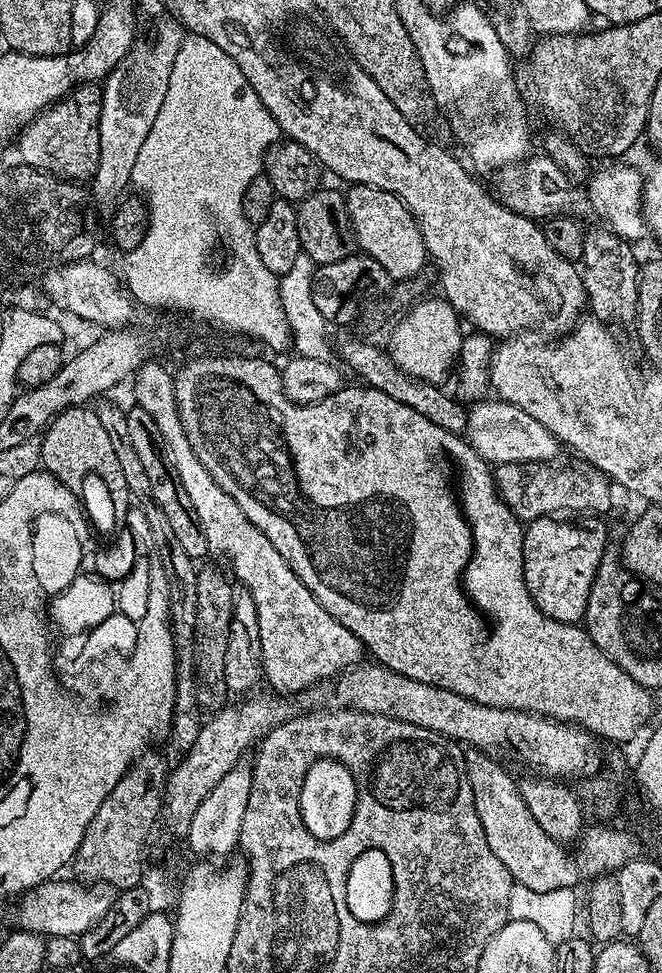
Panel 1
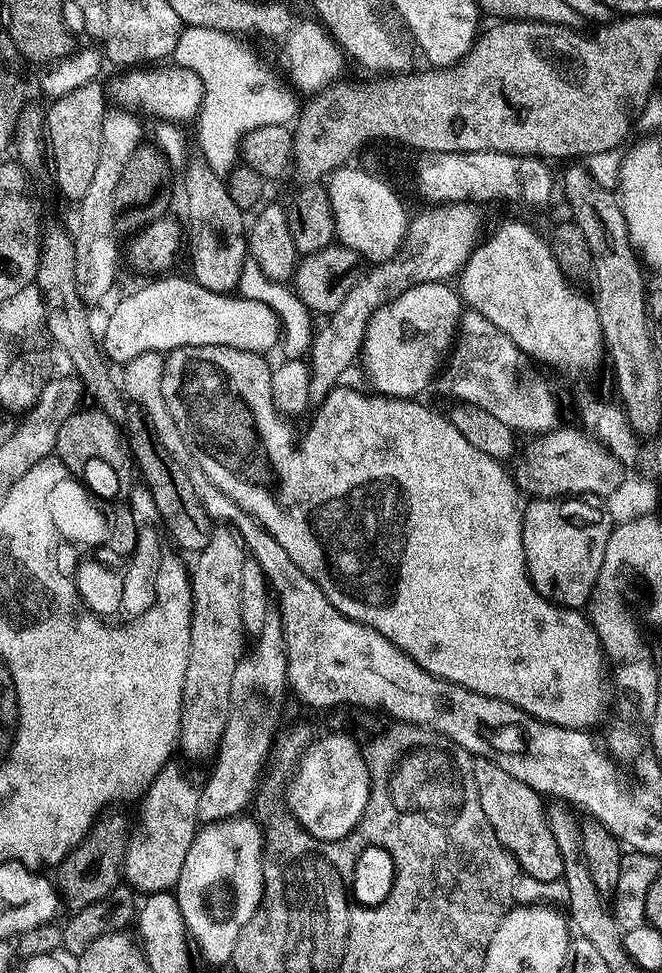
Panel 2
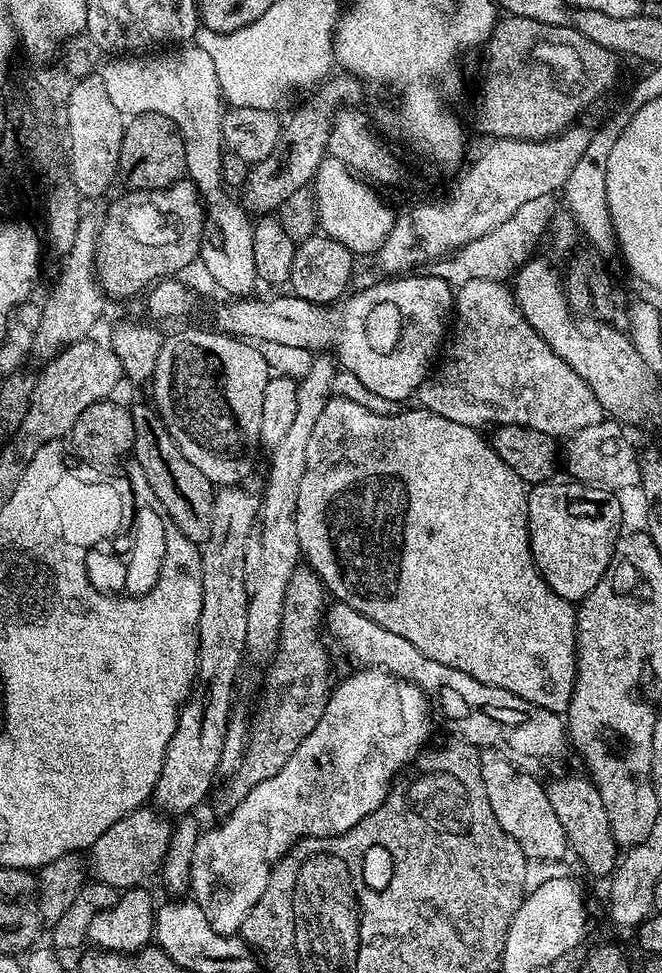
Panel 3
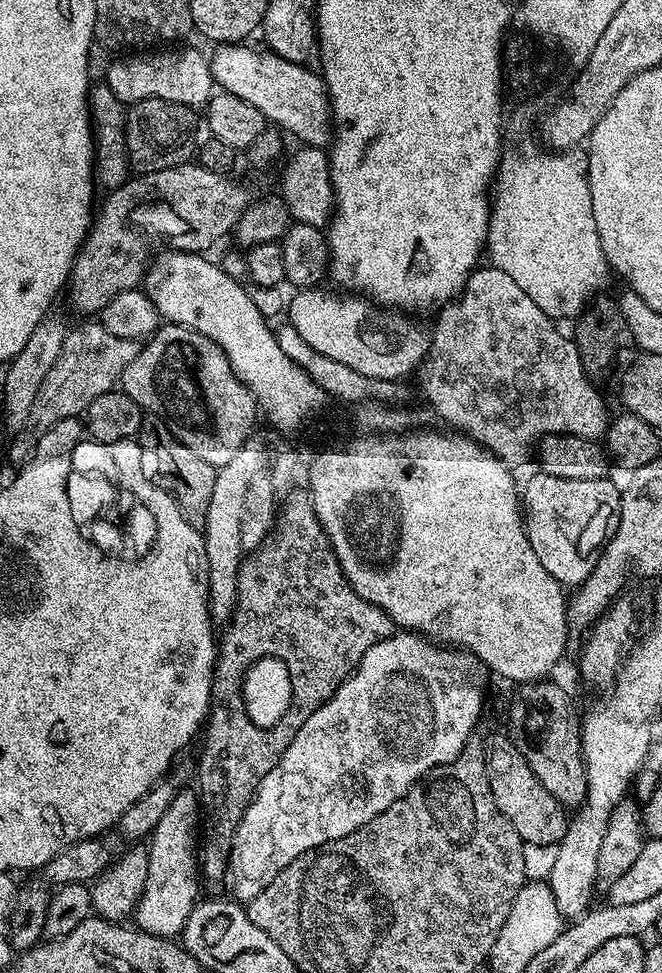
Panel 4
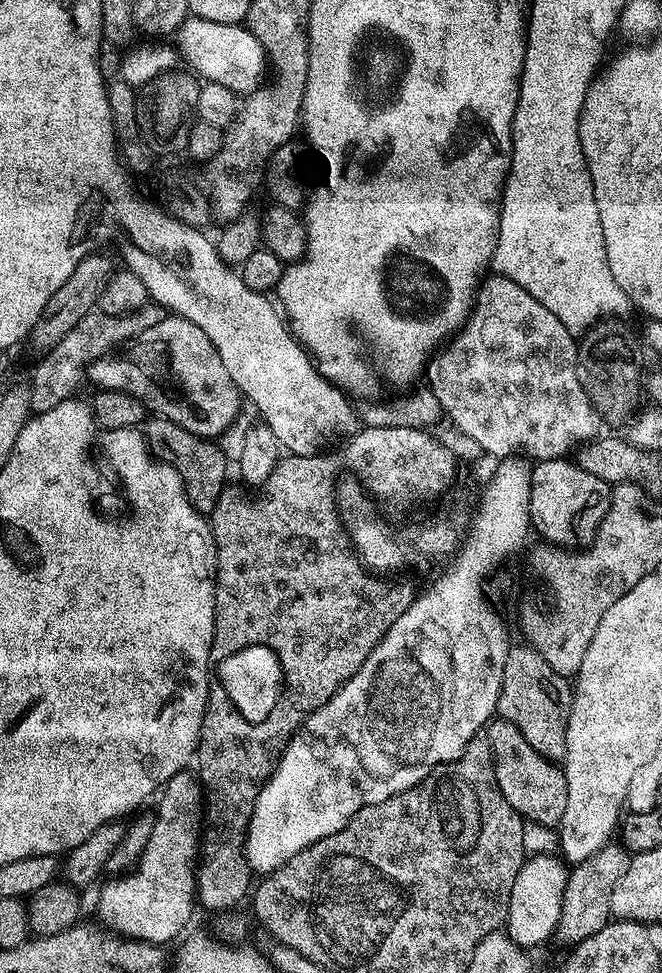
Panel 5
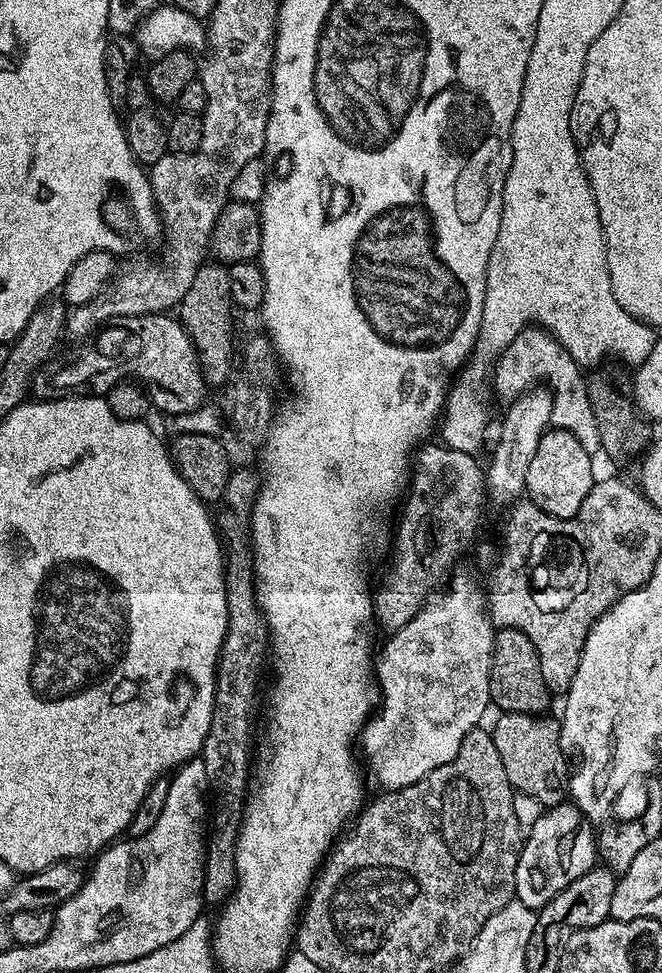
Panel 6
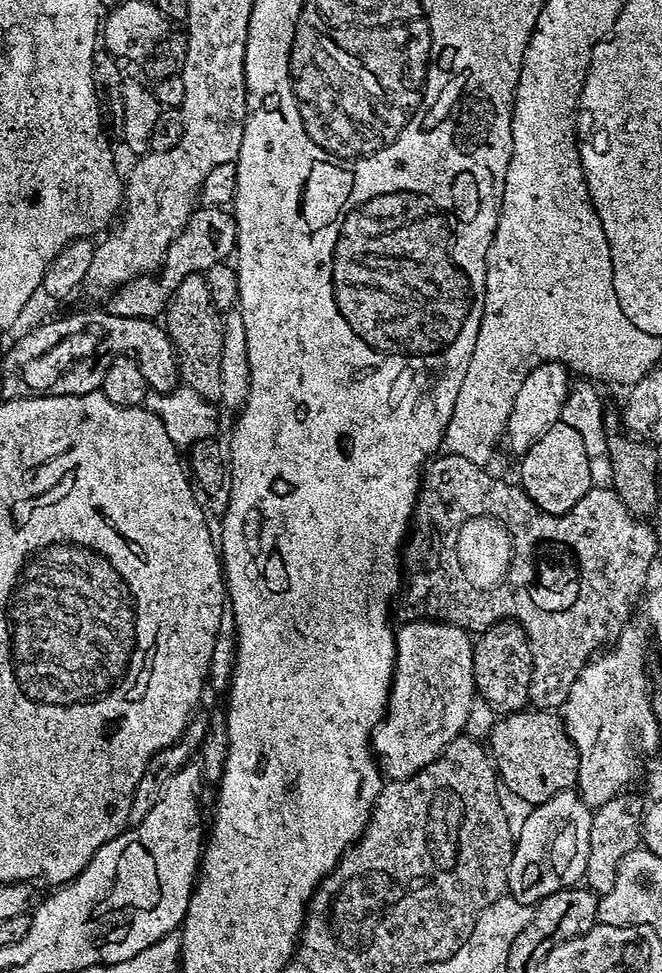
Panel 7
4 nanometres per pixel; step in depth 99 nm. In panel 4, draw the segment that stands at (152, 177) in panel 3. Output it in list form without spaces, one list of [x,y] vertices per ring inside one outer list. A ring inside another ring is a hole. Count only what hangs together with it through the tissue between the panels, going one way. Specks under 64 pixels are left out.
[[[148,97],[133,103],[127,109],[124,122],[124,140],[128,144],[128,158],[137,169],[144,172],[157,172],[175,164],[189,163],[194,148],[188,143],[196,128],[197,114],[191,107],[161,97]]]

